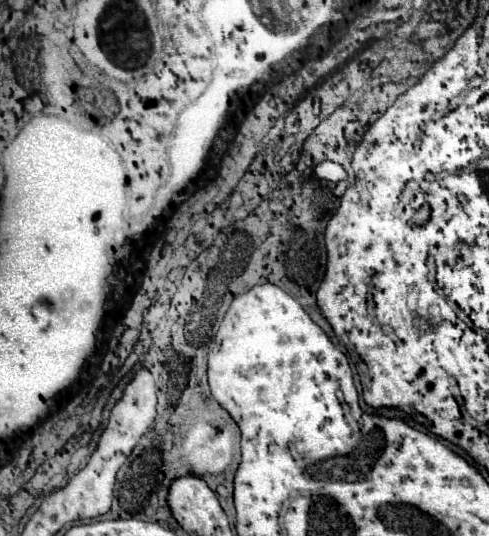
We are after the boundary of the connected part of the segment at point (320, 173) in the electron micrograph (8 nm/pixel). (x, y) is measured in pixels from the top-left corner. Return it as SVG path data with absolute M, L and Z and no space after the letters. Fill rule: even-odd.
M322 162L322 164L318 164L314 168L314 174L318 178L330 180L330 182L340 182L340 180L346 180L348 178L346 170L340 164L336 164L336 162Z

